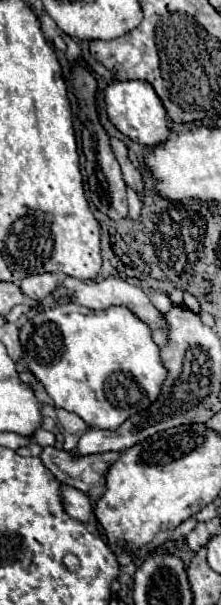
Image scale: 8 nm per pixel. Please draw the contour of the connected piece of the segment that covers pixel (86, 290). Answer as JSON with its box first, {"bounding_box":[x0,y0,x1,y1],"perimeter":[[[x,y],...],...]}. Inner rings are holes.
{"bounding_box":[61,276,167,330],"perimeter":[[[61,276],[61,286],[65,286],[73,300],[85,308],[105,310],[109,306],[125,306],[151,330],[167,328],[165,318],[161,320],[161,312],[149,304],[149,298],[143,294],[143,290],[133,284],[127,284],[121,278],[83,282],[71,276]]]}

